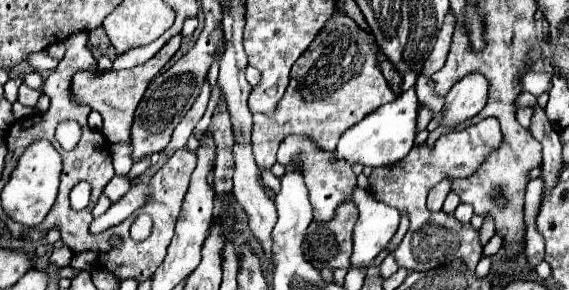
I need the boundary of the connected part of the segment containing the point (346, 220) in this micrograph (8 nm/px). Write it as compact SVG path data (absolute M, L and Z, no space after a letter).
M344 203L336 211L336 217L328 223L312 223L304 245L304 255L314 267L350 267L352 257L352 227L358 219L354 203Z

